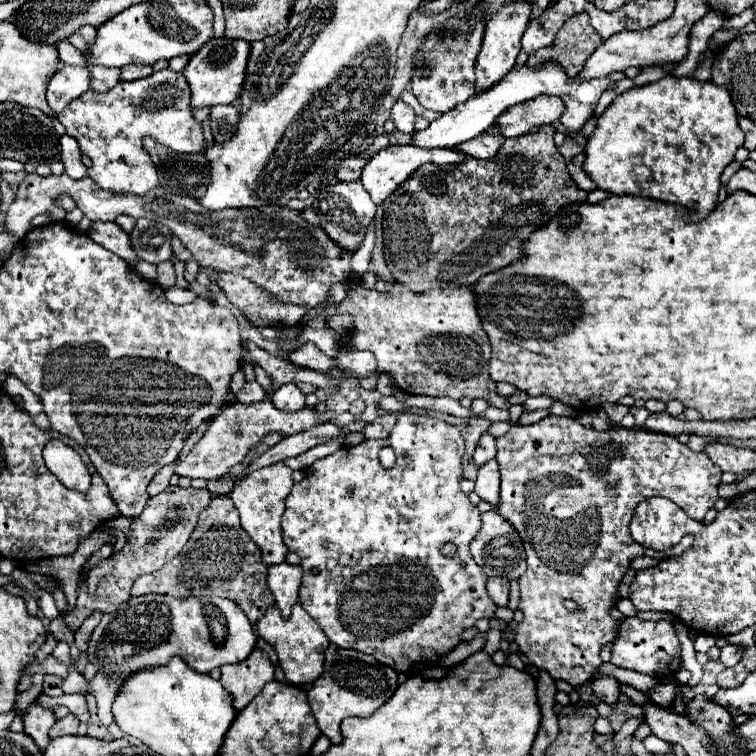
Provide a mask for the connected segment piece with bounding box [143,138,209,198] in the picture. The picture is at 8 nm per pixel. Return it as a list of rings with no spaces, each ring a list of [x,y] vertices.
[[[145,138],[143,148],[157,166],[161,188],[191,198],[201,198],[205,194],[205,188],[209,186],[209,172],[207,158],[203,154],[169,152],[169,148],[157,144],[153,138]]]

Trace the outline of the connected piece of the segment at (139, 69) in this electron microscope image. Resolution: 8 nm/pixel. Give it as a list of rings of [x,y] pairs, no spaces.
[[[129,64],[121,68],[121,80],[139,80],[153,74],[153,66],[149,64]]]

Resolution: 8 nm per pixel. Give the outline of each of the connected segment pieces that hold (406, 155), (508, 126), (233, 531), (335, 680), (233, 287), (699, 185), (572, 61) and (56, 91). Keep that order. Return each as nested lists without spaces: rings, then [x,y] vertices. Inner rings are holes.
[[[407,144],[407,146],[387,146],[383,150],[379,150],[377,154],[373,154],[363,170],[361,170],[361,182],[365,186],[365,190],[371,194],[371,200],[375,204],[381,204],[381,200],[385,200],[395,188],[397,184],[403,184],[421,164],[435,164],[435,166],[449,166],[449,164],[459,164],[465,160],[465,154],[461,152],[453,152],[449,148],[417,148],[413,144]]]
[[[537,96],[533,100],[507,108],[495,124],[501,128],[503,138],[517,138],[535,126],[545,126],[559,120],[561,114],[563,102],[557,96]]]
[[[219,496],[201,512],[199,522],[189,536],[185,548],[165,568],[153,574],[145,574],[135,580],[131,596],[143,594],[169,594],[177,598],[187,596],[221,596],[237,602],[247,614],[249,622],[255,624],[265,610],[275,604],[273,594],[267,586],[267,566],[261,558],[261,550],[241,528],[239,512],[231,498]]]
[[[335,644],[327,648],[325,656],[325,670],[323,674],[313,682],[311,690],[307,692],[309,706],[317,718],[317,724],[321,732],[331,740],[331,744],[339,744],[343,740],[341,736],[341,720],[349,716],[371,716],[393,692],[397,690],[397,672],[385,664],[379,664],[373,660],[373,656],[353,652],[353,650],[343,650]]]
[[[221,272],[217,276],[217,286],[253,326],[293,326],[301,322],[307,312],[305,306],[281,304],[271,294],[265,294],[261,286],[231,272]]]
[[[667,74],[659,82],[631,88],[617,96],[611,106],[597,118],[593,134],[587,138],[583,170],[591,176],[597,188],[611,194],[629,194],[677,204],[693,210],[689,220],[703,220],[717,204],[719,178],[727,164],[733,162],[735,152],[743,146],[743,132],[737,124],[737,112],[731,102],[729,90],[713,82],[695,78],[675,78]]]
[[[579,12],[561,26],[561,32],[557,32],[552,47],[536,51],[529,56],[527,62],[531,66],[537,66],[545,60],[557,60],[573,78],[585,66],[587,56],[591,56],[603,42],[605,40],[597,36],[597,30],[589,24],[589,16],[585,12]]]
[[[63,66],[49,82],[47,102],[55,114],[59,114],[71,100],[83,96],[89,90],[91,72],[87,66]]]

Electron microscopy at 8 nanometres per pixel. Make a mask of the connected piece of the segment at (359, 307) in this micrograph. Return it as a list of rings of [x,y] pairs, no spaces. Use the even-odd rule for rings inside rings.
[[[351,276],[347,282],[349,282],[347,296],[339,304],[339,314],[353,316],[353,326],[349,328],[347,348],[369,350],[375,354],[375,360],[377,360],[377,372],[367,376],[367,378],[359,378],[359,384],[365,390],[375,390],[379,374],[385,372],[391,376],[393,384],[407,394],[421,394],[421,396],[433,396],[433,398],[435,396],[449,396],[453,400],[461,400],[463,396],[485,398],[491,406],[497,406],[501,410],[509,410],[511,402],[507,398],[501,398],[495,392],[495,382],[491,380],[491,376],[487,372],[491,346],[487,342],[487,336],[483,334],[471,286],[445,288],[445,290],[431,288],[429,292],[417,294],[399,282],[389,286],[385,292],[365,288],[357,276]]]

